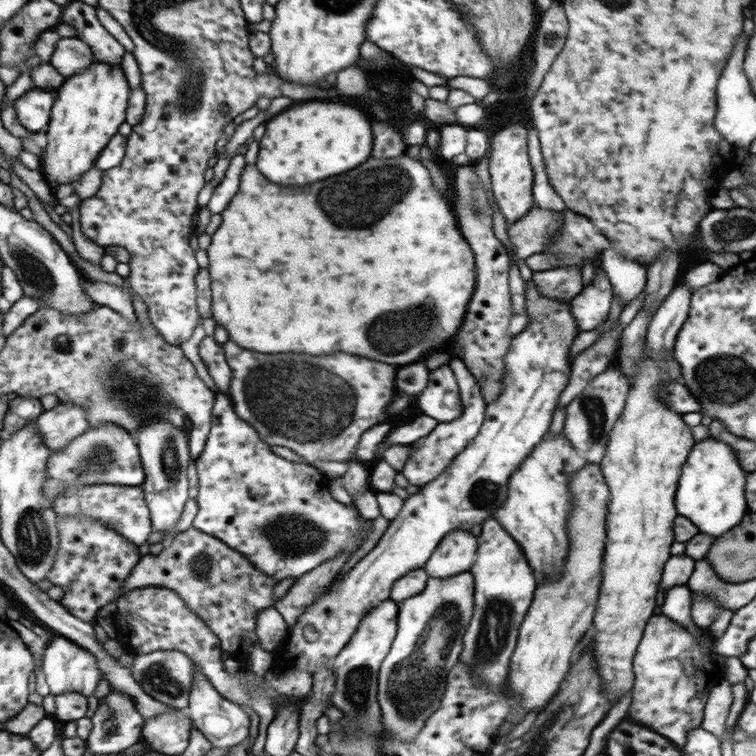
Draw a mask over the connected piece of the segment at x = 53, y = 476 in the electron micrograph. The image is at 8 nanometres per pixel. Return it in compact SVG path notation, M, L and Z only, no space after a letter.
M111 423L106 427L92 427L85 436L75 439L66 450L54 450L54 452L46 484L46 493L54 497L54 500L72 485L94 485L96 483L140 487L146 479L140 446L136 442L136 437L118 424Z

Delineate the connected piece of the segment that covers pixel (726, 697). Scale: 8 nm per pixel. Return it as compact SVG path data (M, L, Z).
M722 680L718 686L712 686L710 700L704 709L701 727L718 736L720 742L724 740L726 717L732 705L732 684Z

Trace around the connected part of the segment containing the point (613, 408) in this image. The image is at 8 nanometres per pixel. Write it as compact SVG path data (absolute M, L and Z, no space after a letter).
M611 363L604 372L596 374L596 378L584 388L582 395L565 408L565 424L563 436L570 444L581 453L590 463L601 464L605 459L610 432L625 408L629 392L628 378L622 374L622 370Z

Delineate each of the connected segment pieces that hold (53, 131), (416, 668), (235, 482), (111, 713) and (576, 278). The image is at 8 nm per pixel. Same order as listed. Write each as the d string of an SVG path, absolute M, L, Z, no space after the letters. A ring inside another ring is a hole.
M97 59L86 71L69 77L56 93L57 103L48 130L50 145L44 148L43 157L43 174L54 191L64 184L82 180L86 172L97 166L102 152L118 135L118 126L127 116L130 100L130 88L122 71L122 66Z
M473 574L429 578L422 592L397 603L398 626L389 653L380 666L377 700L386 732L402 742L412 742L426 720L441 707L449 674L462 652L463 632L474 610Z
M218 393L213 405L213 428L202 455L194 463L199 490L195 498L198 513L192 527L241 552L260 572L276 579L276 584L290 577L298 579L342 551L352 554L360 548L359 532L371 521L361 516L354 505L346 506L334 500L330 492L322 488L322 482L318 482L320 472L306 470L314 466L274 456L268 442L262 442L258 434L237 416L230 397Z
M116 688L100 702L92 718L95 727L88 740L88 748L96 755L118 754L144 737L145 717L139 712L134 700Z
M576 266L534 271L533 282L542 296L554 300L571 300L583 289L582 272Z

